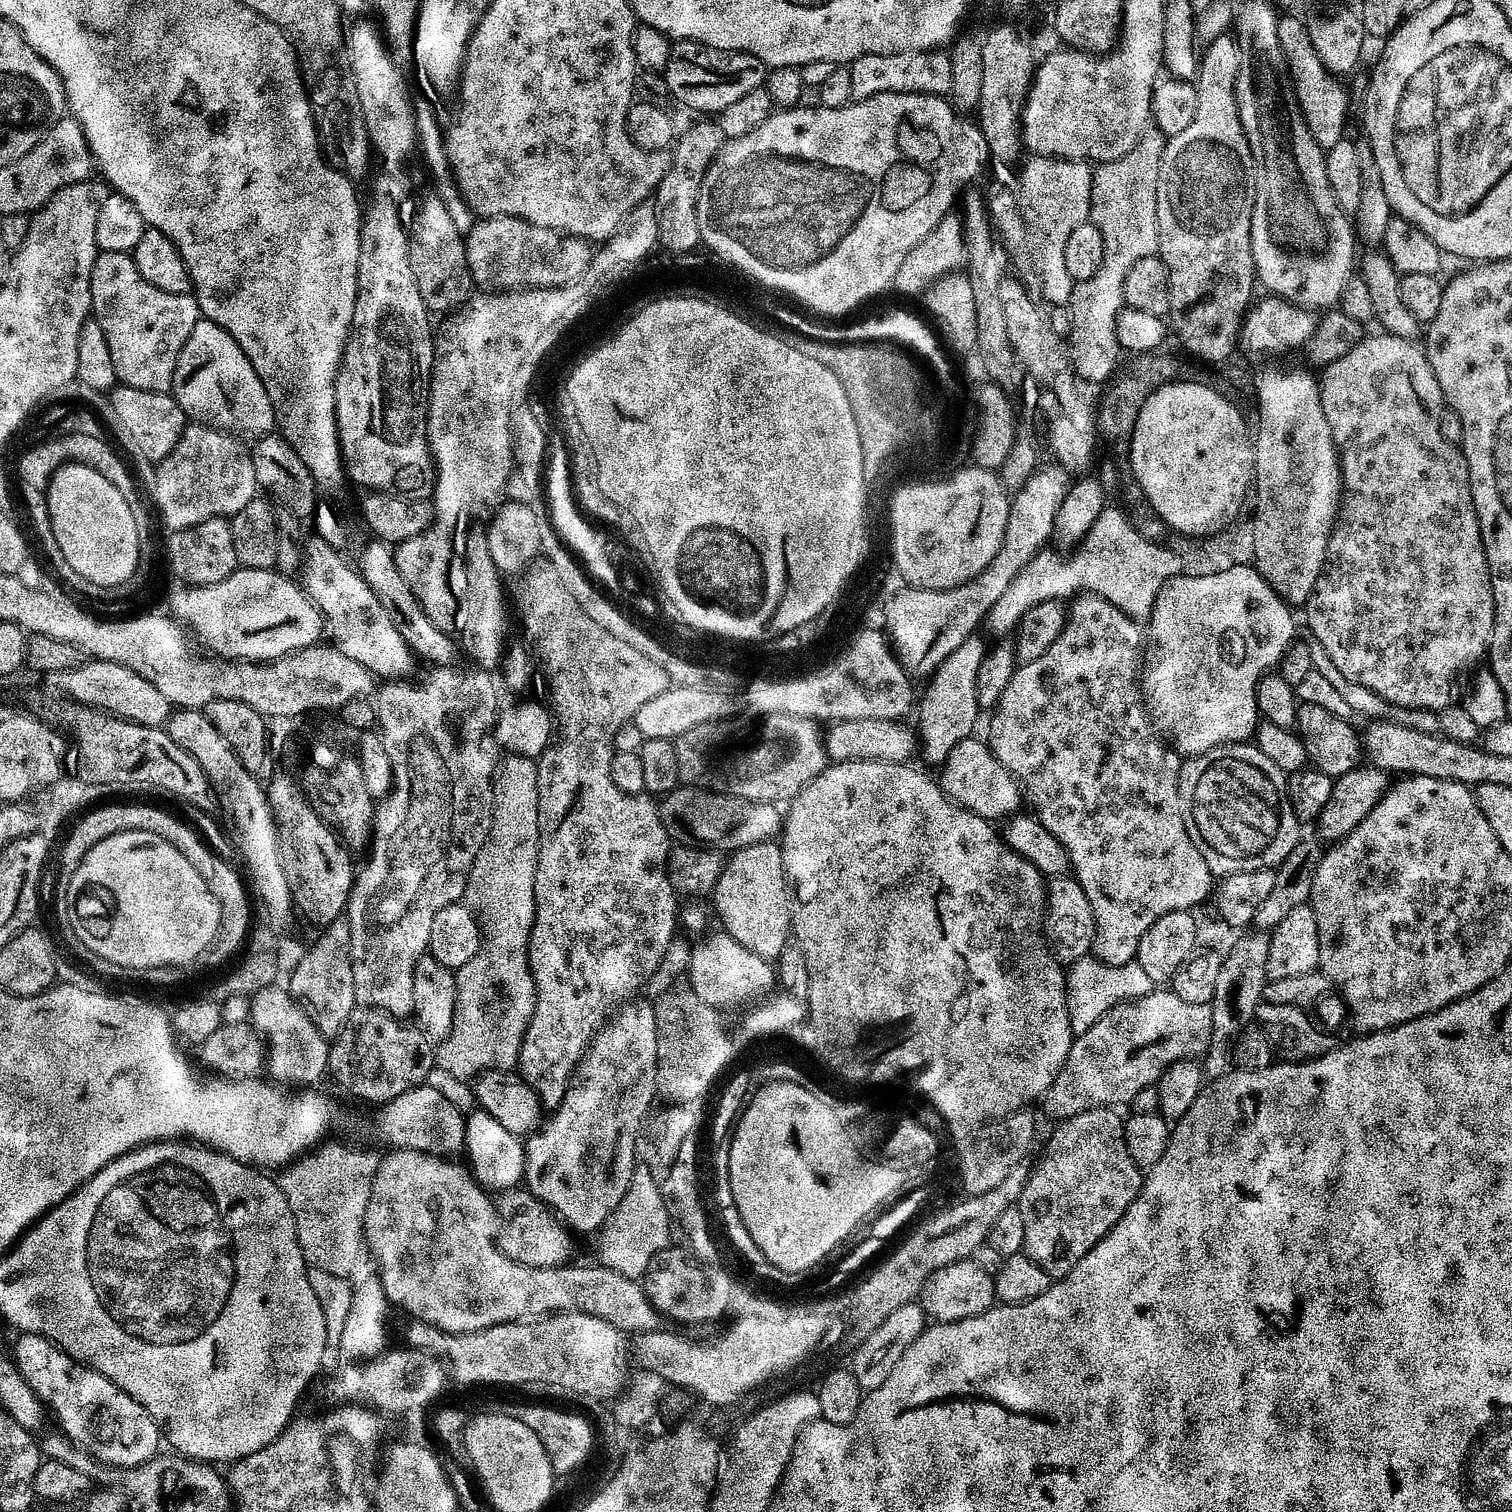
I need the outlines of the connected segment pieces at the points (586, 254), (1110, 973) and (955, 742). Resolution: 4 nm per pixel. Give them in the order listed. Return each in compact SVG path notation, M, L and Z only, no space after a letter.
M489 216L475 222L466 232L468 265L473 281L484 290L521 294L529 290L567 288L590 273L594 248L589 241L564 236L513 216Z
M1095 958L1078 960L1067 969L1066 979L1073 1037L1082 1036L1094 1026L1098 1026L1121 1004L1141 1000L1142 997L1148 996L1154 991L1150 974L1146 974L1146 970L1142 970L1142 966L1138 962L1126 966L1110 966Z
M966 643L950 658L946 658L943 668L931 677L932 689L925 698L923 695L922 705L918 710L918 748L922 756L924 752L924 760L928 764L947 764L963 740L973 739L975 732L972 731L982 717L978 700L978 680L980 665L986 656L984 652L975 652L972 647L971 643Z

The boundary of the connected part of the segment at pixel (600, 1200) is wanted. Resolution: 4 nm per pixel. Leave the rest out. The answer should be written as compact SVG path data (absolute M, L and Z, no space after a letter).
M644 998L637 999L635 1002L629 1002L613 1015L612 1019L605 1024L604 1029L592 1041L592 1047L588 1049L588 1053L584 1055L584 1059L580 1061L580 1067L576 1069L576 1074L572 1078L572 1088L566 1094L566 1098L561 1102L559 1108L555 1109L552 1121L545 1123L527 1141L526 1151L528 1154L528 1167L526 1169L526 1184L533 1196L537 1200L541 1200L544 1204L552 1209L553 1213L573 1233L576 1232L592 1232L599 1233L604 1227L604 1223L612 1217L612 1212L618 1210L618 1206L622 1202L622 1198L626 1198L626 1194L630 1190L630 1186L634 1182L634 1174L638 1167L636 1161L636 1143L640 1140L640 1131L644 1128L644 1119L648 1116L648 1111L652 1108L652 1103L656 1100L656 1086L658 1090L658 1081L660 1080L660 1035L658 1034L658 1022L656 1021L656 1005L649 1002L647 1004Z

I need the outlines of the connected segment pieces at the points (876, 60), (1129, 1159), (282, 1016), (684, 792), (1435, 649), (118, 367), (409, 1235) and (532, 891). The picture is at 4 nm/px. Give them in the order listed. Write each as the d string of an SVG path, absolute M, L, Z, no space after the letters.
M944 50L913 52L900 56L863 56L852 61L852 98L859 102L878 94L923 94L947 97L952 91L954 66L951 55Z
M1095 1108L1086 1114L1078 1114L1078 1118L1063 1121L1048 1144L1044 1161L1037 1166L1033 1176L1027 1177L1018 1205L1026 1218L1024 1252L1054 1278L1069 1276L1078 1262L1082 1262L1082 1258L1086 1258L1086 1254L1090 1254L1094 1246L1101 1244L1114 1226L1122 1222L1126 1210L1130 1210L1144 1190L1146 1176L1130 1154L1124 1133L1126 1120L1120 1115L1119 1111L1110 1108Z
M280 986L270 987L262 990L260 993L251 997L252 1001L252 1018L251 1023L254 1025L257 1032L266 1041L266 1068L270 1073L272 1071L271 1079L277 1085L289 1086L288 1084L308 1084L304 1086L316 1086L320 1079L323 1078L324 1072L329 1071L328 1053L330 1051L329 1041L320 1033L314 1021L309 1018L304 1009L297 1004L291 991L284 992Z
M696 786L681 787L659 805L660 817L669 833L676 835L677 832L688 839L685 841L699 842L724 854L735 854L755 844L766 844L781 835L782 812L775 808L775 803L737 800L731 794L719 796L716 792L699 792L700 790Z
M1379 334L1380 336L1369 335L1367 338L1361 340L1360 344L1354 350L1350 350L1350 354L1346 354L1346 358L1342 358L1338 362L1334 362L1323 373L1322 387L1320 390L1320 401L1324 407L1326 414L1326 422L1330 422L1330 430L1332 437L1336 443L1336 451L1340 453L1340 475L1342 477L1342 499L1340 502L1340 515L1336 518L1336 525L1332 531L1330 538L1330 546L1328 547L1328 560L1324 563L1324 572L1318 578L1316 583L1316 590L1309 598L1306 611L1308 611L1308 628L1312 631L1311 639L1317 644L1325 647L1330 659L1338 666L1338 670L1342 672L1349 679L1350 683L1357 684L1358 686L1365 687L1377 695L1383 697L1386 701L1396 704L1401 707L1413 707L1415 705L1414 698L1422 698L1420 702L1423 709L1431 710L1444 710L1453 703L1452 691L1456 688L1456 683L1460 680L1460 675L1463 672L1471 670L1475 664L1480 664L1489 659L1490 653L1493 651L1492 643L1496 638L1496 598L1494 590L1492 589L1492 571L1488 565L1488 551L1484 549L1484 539L1482 538L1482 530L1478 522L1478 514L1474 506L1474 498L1472 497L1472 483L1470 482L1470 474L1468 473L1468 461L1464 458L1464 453L1459 447L1456 448L1450 441L1444 437L1444 412L1446 413L1446 401L1442 394L1442 386L1438 386L1438 378L1434 374L1434 370L1428 361L1428 353L1423 347L1418 346L1419 343L1412 340L1403 340L1402 337L1389 336L1387 334Z
M101 252L94 266L92 309L110 342L117 381L125 388L171 393L180 355L202 319L195 295L166 294L166 290L150 286L138 270L135 255Z
M407 1150L393 1151L393 1156L384 1156L380 1161L380 1169L376 1171L376 1180L372 1184L372 1193L370 1194L370 1206L366 1210L364 1219L364 1238L366 1247L378 1269L378 1280L384 1283L382 1289L383 1295L387 1297L393 1305L405 1308L410 1315L416 1316L417 1321L423 1322L431 1327L439 1328L441 1332L481 1332L487 1328L493 1328L499 1324L515 1324L523 1321L525 1318L542 1318L547 1314L555 1314L563 1310L583 1310L589 1312L592 1316L601 1316L604 1320L611 1321L617 1328L625 1330L627 1333L647 1334L657 1327L658 1313L648 1300L648 1293L637 1281L627 1280L626 1277L611 1272L609 1268L595 1266L596 1268L572 1268L565 1266L563 1268L531 1268L525 1264L514 1262L506 1258L498 1247L494 1239L494 1228L492 1232L492 1223L496 1220L496 1208L492 1205L492 1200L487 1191L481 1185L477 1184L475 1175L467 1167L464 1168L460 1162L453 1162L451 1159L442 1156L428 1156L424 1152L410 1152Z
M517 755L511 759L505 768L503 765L498 780L496 825L486 849L488 869L484 872L484 904L492 915L492 932L490 928L490 939L480 955L475 956L465 968L459 969L452 1032L438 1050L439 1063L452 1064L448 1068L452 1076L475 1077L478 1068L484 1070L489 1066L508 1066L511 1060L512 1063L519 1061L520 1047L524 1044L524 1036L532 1025L536 1009L536 983L530 970L528 947L536 921L536 876L540 870L542 851L542 776L540 780L535 759Z

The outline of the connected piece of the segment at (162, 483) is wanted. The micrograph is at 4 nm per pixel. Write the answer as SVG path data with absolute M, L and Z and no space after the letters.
M189 423L178 446L155 469L156 504L168 528L184 532L223 516L235 518L258 499L261 491L249 445L230 432Z

